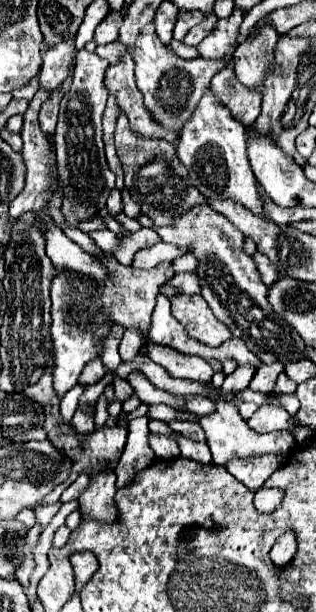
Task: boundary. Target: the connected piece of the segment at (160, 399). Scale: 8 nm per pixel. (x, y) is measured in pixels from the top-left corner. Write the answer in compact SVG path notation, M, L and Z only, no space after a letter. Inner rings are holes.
M141 372L130 373L126 381L128 381L134 389L142 403L150 406L163 403L175 409L186 409L186 399L184 399L184 395L173 395L156 388Z

